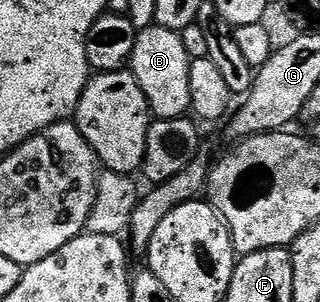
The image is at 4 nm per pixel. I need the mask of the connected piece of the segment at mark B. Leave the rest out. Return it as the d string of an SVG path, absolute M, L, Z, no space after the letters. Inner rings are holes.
M152 26L136 35L129 71L135 75L147 99L147 105L160 120L178 120L191 112L190 70L192 59L187 56L180 33Z

